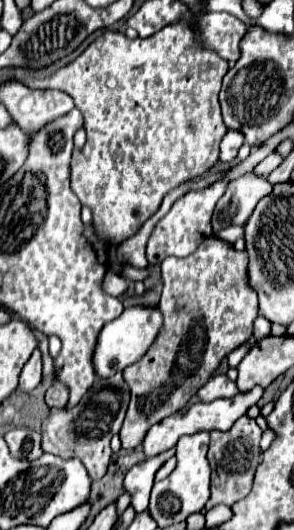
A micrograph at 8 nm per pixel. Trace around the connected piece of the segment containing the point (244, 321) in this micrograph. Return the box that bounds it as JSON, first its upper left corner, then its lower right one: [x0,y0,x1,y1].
[119,234,257,448]

